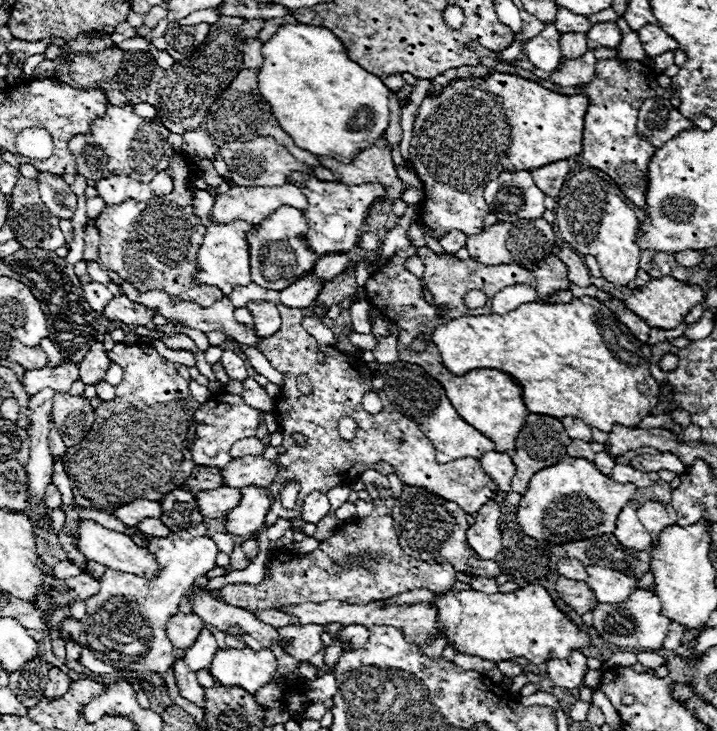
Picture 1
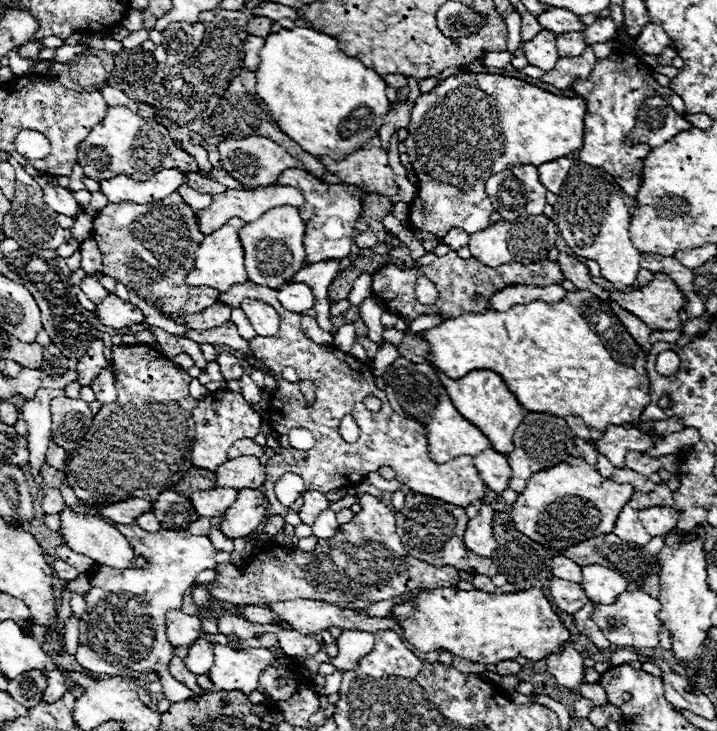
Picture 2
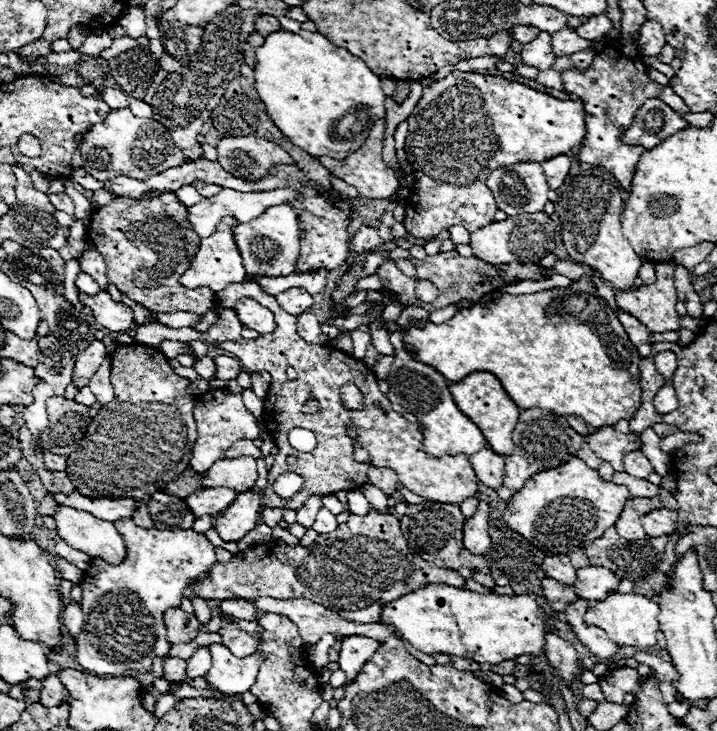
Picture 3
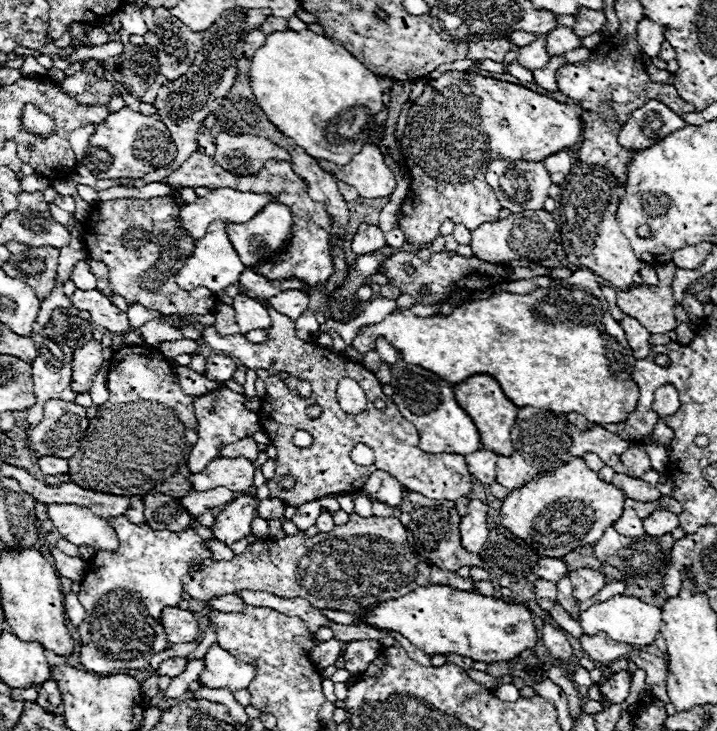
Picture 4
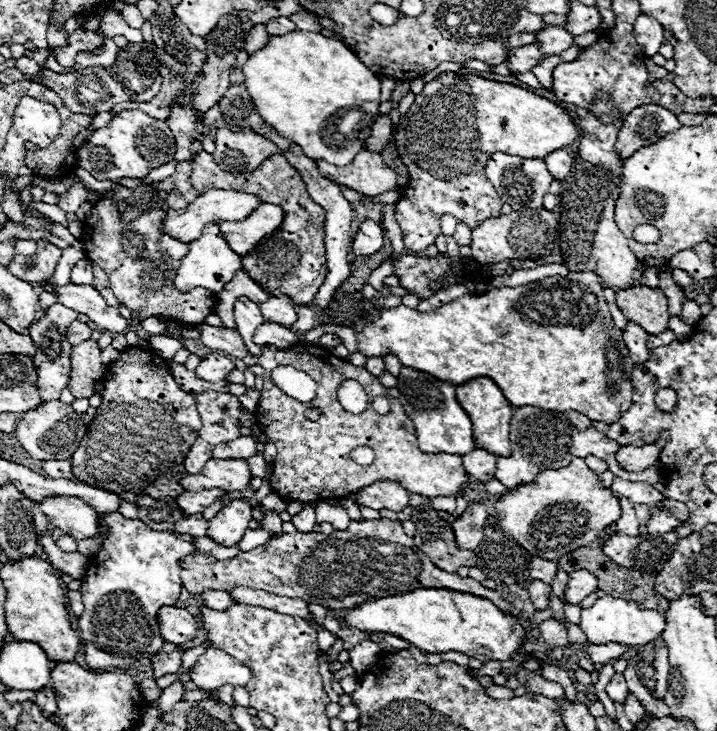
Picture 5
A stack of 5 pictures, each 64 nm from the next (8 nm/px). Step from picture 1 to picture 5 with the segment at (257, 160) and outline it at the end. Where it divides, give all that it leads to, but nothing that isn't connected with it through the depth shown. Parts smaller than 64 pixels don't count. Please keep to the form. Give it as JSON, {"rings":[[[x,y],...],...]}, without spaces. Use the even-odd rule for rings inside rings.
{"rings":[[[218,128],[214,134],[216,152],[212,154],[216,164],[232,174],[252,172],[264,162],[268,156],[284,152],[264,136],[254,134],[252,130],[230,132],[226,128]]]}

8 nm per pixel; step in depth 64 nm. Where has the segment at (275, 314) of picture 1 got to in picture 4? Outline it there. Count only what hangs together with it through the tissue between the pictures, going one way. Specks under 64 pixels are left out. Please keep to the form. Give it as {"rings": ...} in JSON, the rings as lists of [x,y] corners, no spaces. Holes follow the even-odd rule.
{"rings":[[[236,296],[232,306],[236,310],[236,322],[238,322],[242,334],[250,332],[250,330],[270,330],[272,328],[270,314],[260,302],[256,302],[248,296]]]}

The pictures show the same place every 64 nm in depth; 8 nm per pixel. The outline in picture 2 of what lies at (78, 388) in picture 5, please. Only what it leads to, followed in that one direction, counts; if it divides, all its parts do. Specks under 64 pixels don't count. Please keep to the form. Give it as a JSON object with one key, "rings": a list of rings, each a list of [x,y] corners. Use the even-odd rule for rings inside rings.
{"rings":[[[94,340],[92,346],[88,348],[88,352],[84,354],[84,358],[78,360],[78,382],[82,386],[90,386],[92,380],[100,374],[100,370],[106,366],[106,356],[104,356],[104,344],[102,340]]]}

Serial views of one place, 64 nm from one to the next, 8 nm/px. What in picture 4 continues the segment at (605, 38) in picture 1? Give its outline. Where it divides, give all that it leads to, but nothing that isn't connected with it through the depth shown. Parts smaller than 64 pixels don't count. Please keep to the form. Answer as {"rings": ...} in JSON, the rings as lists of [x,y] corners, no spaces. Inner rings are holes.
{"rings":[[[580,8],[580,14],[576,16],[576,26],[574,26],[574,34],[584,38],[590,34],[596,34],[604,28],[606,24],[606,16],[602,12],[594,12],[594,10],[584,10]]]}

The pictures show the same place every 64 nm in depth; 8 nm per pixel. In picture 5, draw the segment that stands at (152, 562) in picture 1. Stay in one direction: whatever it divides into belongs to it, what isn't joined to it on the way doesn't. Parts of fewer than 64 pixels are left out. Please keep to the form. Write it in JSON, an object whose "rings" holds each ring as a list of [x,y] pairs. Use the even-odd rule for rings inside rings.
{"rings":[[[46,498],[40,502],[40,510],[56,528],[76,538],[76,542],[98,536],[98,514],[78,498]]]}

